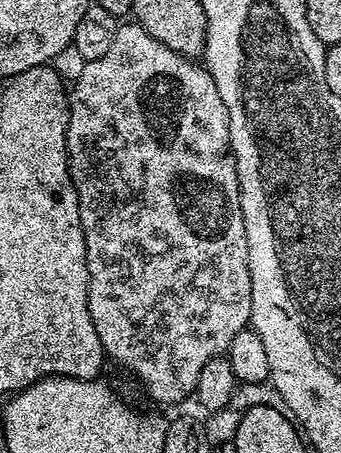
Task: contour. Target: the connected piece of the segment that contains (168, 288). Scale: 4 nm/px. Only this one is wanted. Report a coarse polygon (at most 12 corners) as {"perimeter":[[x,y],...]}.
{"perimeter":[[135,21],[71,83],[106,356],[157,403],[250,326],[227,105]]}

